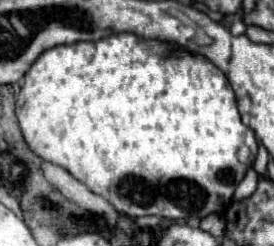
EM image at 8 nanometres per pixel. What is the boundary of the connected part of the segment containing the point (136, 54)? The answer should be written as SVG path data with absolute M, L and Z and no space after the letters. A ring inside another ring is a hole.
M116 33L116 35L108 35L104 39L98 39L98 41L58 45L58 47L44 51L34 61L34 65L28 69L28 73L24 77L24 85L22 85L22 89L18 93L18 101L16 101L16 117L18 117L22 135L28 143L28 147L38 157L64 167L72 177L76 177L90 191L104 197L108 203L112 203L120 213L124 213L128 217L158 215L158 217L166 217L166 219L190 219L190 217L202 219L212 213L222 213L230 205L238 183L244 179L248 167L252 165L252 161L256 157L256 147L258 147L254 131L250 127L246 127L240 119L238 101L236 101L234 89L230 87L230 81L214 63L210 63L204 55L190 53L184 47L178 47L178 45L172 45L172 43L166 43L160 39L142 39L134 33ZM242 145L246 145L250 149L248 163L240 163L236 159L236 153Z

